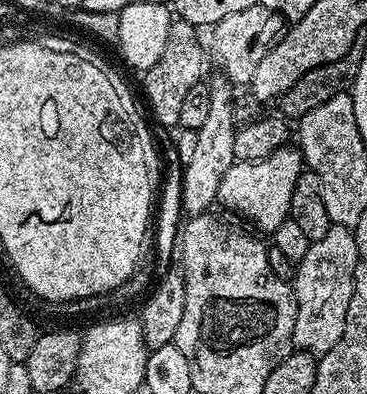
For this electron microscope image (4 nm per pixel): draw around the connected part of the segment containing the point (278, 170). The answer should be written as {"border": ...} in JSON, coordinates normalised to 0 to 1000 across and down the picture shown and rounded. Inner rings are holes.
{"border":[[[787,365],[703,411],[643,409],[629,426],[619,426],[619,447],[608,447],[608,459],[597,464],[591,513],[613,520],[629,541],[670,553],[681,563],[676,571],[692,586],[714,584],[700,589],[738,599],[749,579],[760,579],[760,569],[771,569],[787,551],[793,487],[804,477],[804,457],[820,444],[823,429],[820,383]]]}

